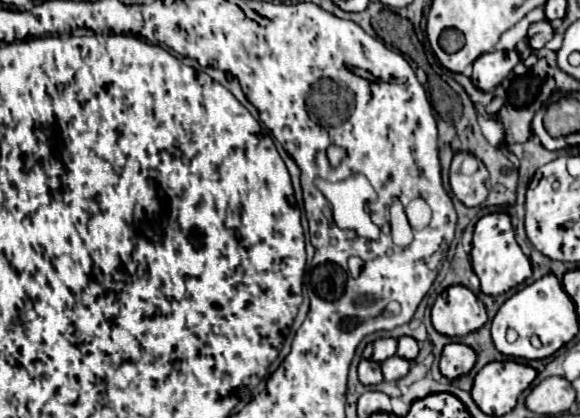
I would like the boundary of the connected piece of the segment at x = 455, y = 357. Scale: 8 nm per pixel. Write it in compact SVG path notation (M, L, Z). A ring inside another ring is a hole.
M448 343L442 351L440 359L440 371L448 379L458 379L460 375L466 375L476 363L476 353L464 343Z

